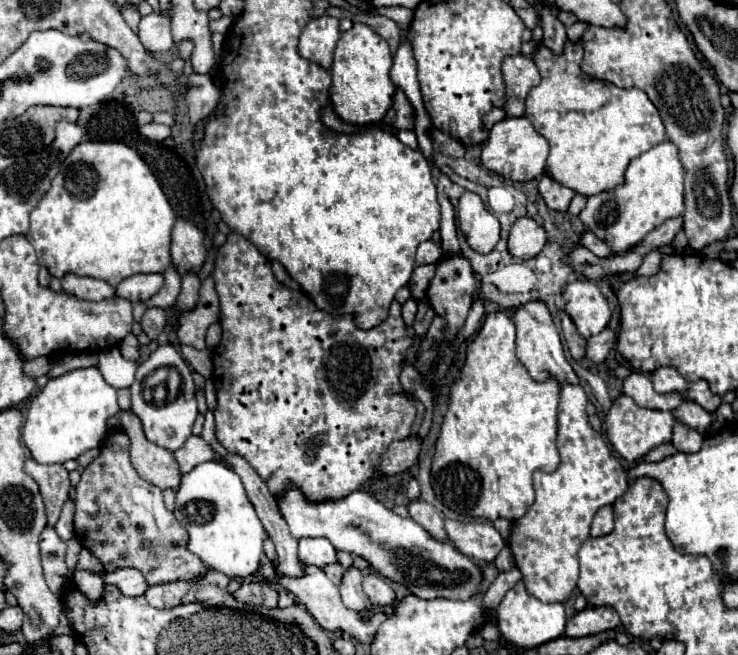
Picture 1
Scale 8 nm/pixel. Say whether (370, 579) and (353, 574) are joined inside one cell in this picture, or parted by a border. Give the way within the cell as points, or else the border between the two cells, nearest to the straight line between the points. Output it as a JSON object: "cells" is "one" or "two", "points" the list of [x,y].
{"cells":"two","points":[[363,577],[362,585],[364,593],[376,605],[393,606]]}

